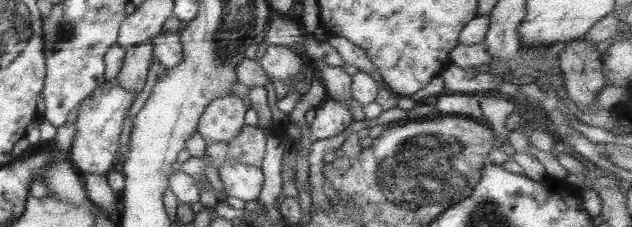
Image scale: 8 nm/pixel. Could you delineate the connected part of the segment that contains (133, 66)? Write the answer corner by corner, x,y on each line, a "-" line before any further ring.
146,40
136,46
125,49
122,67
114,82
129,93
138,94
144,87
146,71
152,61
152,44

